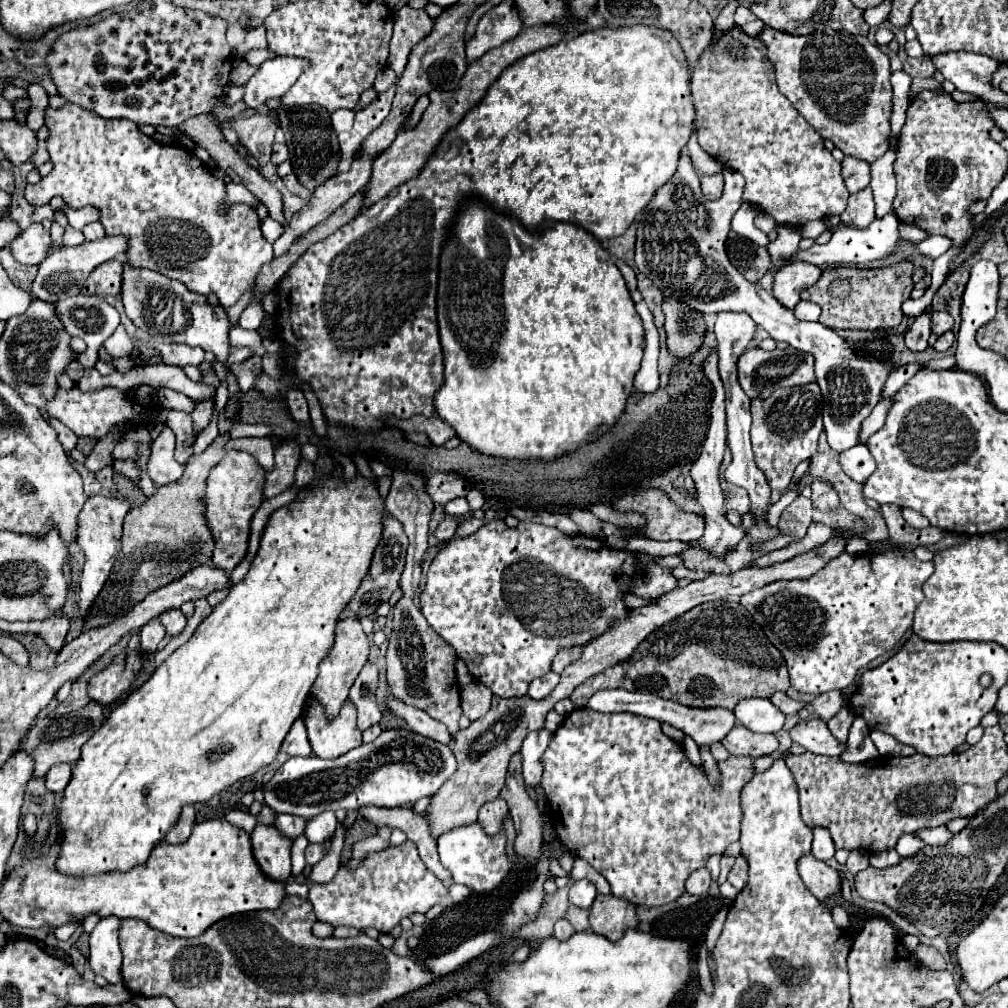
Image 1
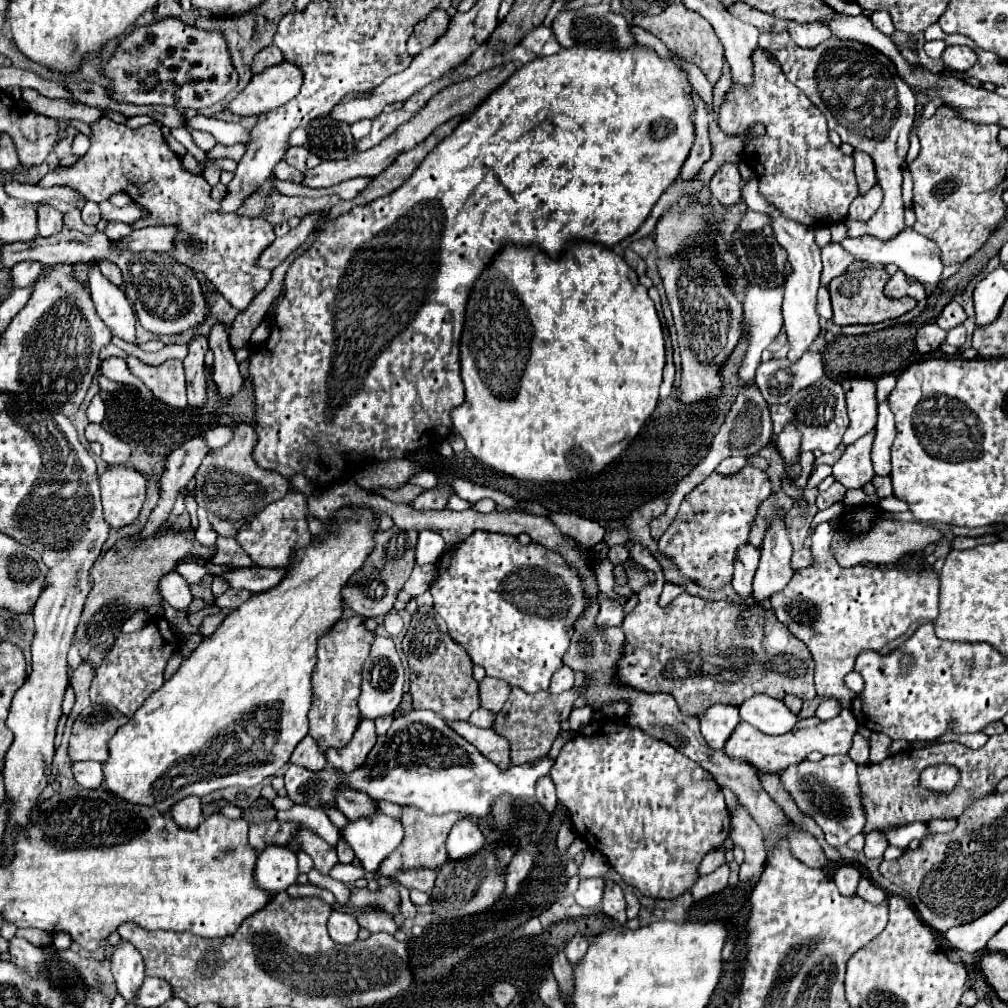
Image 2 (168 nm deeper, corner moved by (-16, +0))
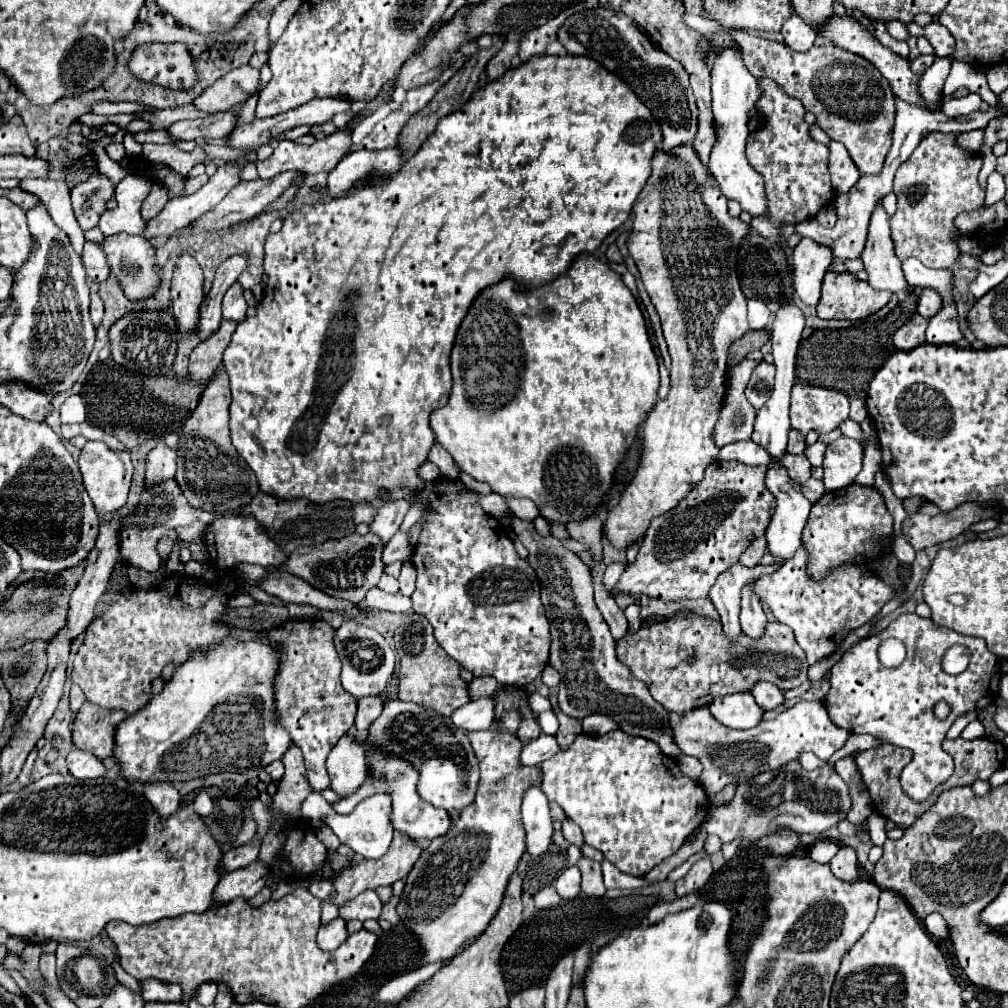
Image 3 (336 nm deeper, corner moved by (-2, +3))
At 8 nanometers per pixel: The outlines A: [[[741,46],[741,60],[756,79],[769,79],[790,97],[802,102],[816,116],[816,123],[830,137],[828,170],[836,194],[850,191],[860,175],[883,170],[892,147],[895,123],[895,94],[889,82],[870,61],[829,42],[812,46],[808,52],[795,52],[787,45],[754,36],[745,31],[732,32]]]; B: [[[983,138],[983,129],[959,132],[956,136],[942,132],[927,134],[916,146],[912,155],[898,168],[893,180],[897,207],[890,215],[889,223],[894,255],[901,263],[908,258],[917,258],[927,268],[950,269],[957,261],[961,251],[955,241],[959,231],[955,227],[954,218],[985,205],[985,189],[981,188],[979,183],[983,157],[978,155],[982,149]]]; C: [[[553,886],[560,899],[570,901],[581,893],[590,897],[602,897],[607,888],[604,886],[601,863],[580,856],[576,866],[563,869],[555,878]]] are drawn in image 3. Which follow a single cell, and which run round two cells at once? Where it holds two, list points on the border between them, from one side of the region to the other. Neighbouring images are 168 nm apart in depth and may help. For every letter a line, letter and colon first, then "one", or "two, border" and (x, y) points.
A: two, border (831, 141), (839, 141), (843, 145), (861, 174)
B: two, border (956, 136), (954, 142), (958, 146), (977, 154)
C: two, border (577, 865), (580, 872), (581, 892)

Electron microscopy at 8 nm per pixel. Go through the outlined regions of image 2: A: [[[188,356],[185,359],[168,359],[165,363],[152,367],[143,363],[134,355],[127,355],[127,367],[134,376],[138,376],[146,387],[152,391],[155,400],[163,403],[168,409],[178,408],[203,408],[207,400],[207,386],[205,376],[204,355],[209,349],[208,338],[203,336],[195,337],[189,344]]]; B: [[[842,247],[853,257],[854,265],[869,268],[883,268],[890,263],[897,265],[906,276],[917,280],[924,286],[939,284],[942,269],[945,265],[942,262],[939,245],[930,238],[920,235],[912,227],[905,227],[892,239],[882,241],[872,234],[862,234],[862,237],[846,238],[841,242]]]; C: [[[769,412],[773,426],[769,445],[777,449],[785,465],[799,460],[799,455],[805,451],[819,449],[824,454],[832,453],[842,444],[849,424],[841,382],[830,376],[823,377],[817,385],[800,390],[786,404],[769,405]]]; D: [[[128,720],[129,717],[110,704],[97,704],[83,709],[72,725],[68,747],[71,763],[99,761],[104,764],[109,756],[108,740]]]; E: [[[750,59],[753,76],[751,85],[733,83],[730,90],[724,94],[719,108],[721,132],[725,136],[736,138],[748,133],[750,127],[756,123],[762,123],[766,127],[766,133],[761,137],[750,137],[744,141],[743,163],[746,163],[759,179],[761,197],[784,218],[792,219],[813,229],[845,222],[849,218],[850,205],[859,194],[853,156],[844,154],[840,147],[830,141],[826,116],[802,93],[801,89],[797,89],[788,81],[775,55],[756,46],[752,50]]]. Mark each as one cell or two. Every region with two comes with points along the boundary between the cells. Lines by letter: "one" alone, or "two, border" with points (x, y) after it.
A: two, border (183, 361), (182, 367), (187, 405)
B: one
C: two, border (777, 448), (776, 438), (790, 423), (800, 434), (799, 454)
D: one
E: one

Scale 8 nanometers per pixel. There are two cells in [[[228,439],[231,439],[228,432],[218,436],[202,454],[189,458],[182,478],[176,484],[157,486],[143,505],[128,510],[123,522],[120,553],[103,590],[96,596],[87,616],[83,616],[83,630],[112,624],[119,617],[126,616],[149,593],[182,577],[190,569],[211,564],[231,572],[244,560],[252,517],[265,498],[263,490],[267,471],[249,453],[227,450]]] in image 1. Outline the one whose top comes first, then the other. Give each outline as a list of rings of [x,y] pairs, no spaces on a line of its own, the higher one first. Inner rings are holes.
[[[228,432],[218,436],[202,454],[189,458],[188,463],[185,464],[182,478],[176,484],[157,486],[155,492],[150,498],[147,498],[143,505],[128,510],[123,522],[120,553],[112,566],[108,580],[104,583],[103,590],[96,596],[87,616],[83,616],[83,630],[112,624],[119,617],[126,616],[128,611],[132,610],[136,604],[143,601],[155,589],[160,589],[163,585],[182,577],[190,569],[210,564],[215,544],[204,518],[205,506],[201,499],[204,496],[210,470],[226,456],[228,439],[231,439]]]
[[[227,450],[226,456],[210,470],[201,502],[205,506],[204,518],[214,538],[210,561],[214,567],[231,572],[244,560],[252,517],[265,498],[266,472],[252,455],[240,450]]]

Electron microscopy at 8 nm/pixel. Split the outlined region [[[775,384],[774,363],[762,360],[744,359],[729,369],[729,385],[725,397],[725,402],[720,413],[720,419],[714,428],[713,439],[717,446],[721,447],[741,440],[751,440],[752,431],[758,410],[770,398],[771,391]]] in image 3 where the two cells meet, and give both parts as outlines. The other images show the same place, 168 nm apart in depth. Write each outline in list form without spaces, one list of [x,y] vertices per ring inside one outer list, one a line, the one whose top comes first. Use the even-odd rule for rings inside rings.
[[[744,359],[729,369],[729,385],[725,397],[725,402],[720,413],[720,419],[714,428],[713,439],[717,446],[721,447],[741,440],[751,440],[752,431],[756,419],[757,411],[750,405],[745,396],[745,388],[750,381],[754,368],[758,365],[758,360]]]
[[[762,360],[754,368],[750,381],[745,388],[745,396],[756,411],[761,410],[767,402],[767,398],[770,398],[774,384],[774,363],[771,364]]]

